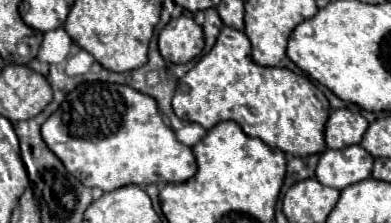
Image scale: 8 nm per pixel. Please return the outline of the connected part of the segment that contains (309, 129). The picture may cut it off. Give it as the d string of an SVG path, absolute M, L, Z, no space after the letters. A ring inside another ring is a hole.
M224 26L214 48L178 82L174 112L182 120L196 122L206 130L218 122L232 120L264 144L304 158L326 150L324 126L330 116L328 98L310 78L294 74L288 68L268 68L252 60L250 40L244 32Z

